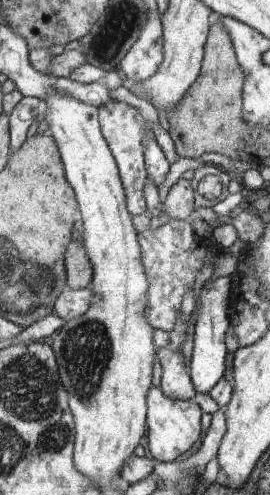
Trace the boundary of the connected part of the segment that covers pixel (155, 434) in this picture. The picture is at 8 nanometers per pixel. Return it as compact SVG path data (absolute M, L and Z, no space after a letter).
M160 386L153 387L147 395L148 448L158 462L173 462L185 454L201 438L203 409L195 401L171 400Z

